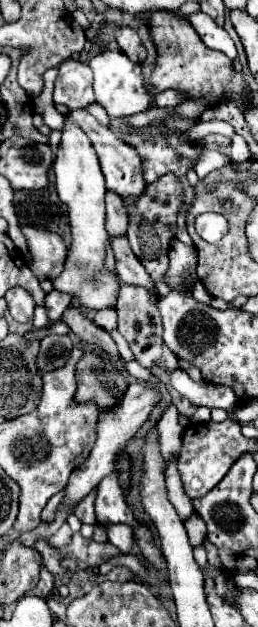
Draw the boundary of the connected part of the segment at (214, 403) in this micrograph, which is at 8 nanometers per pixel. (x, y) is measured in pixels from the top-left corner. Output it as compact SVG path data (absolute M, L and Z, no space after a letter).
M175 369L169 377L171 385L189 399L195 407L209 407L209 409L225 409L227 413L237 409L237 397L235 393L225 385L211 385L211 383L195 383L189 379L189 375L181 369Z

